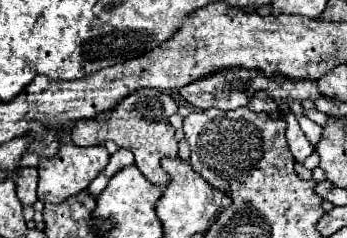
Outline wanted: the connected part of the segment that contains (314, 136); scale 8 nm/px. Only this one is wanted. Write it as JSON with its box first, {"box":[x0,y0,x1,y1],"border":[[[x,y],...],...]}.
{"box":[299,117,321,145],"border":[[[301,117],[301,119],[299,119],[299,125],[301,125],[303,133],[307,135],[307,139],[311,141],[311,145],[317,145],[317,141],[319,141],[319,137],[321,137],[321,125],[313,123],[313,121],[307,119],[307,117]]]}

